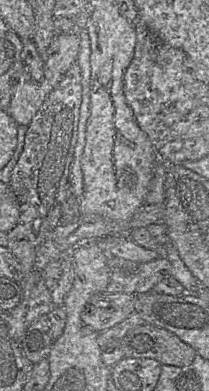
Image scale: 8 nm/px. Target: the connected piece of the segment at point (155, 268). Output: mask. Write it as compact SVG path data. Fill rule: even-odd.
M107 254L110 270L106 293L139 294L152 291L163 279L172 276L167 258L140 263Z

